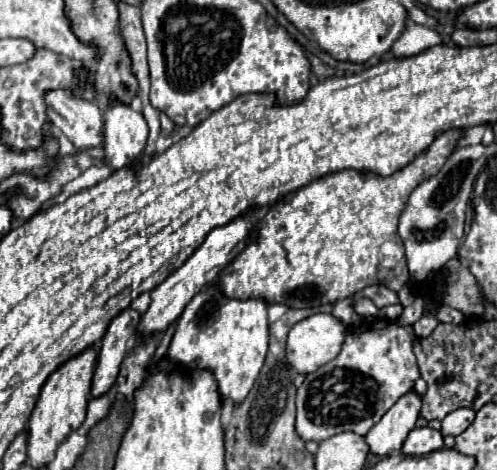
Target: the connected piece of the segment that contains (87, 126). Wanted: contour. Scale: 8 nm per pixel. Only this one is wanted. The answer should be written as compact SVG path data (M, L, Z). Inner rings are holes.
M68 91L46 93L48 119L78 149L104 147L104 117L94 101L82 101Z

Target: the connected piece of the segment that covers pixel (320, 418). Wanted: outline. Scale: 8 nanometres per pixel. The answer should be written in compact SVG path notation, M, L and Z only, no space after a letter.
M372 319L364 327L348 329L342 351L336 359L308 373L296 393L296 433L302 441L324 441L336 433L352 431L366 435L382 415L420 379L416 357L412 353L412 327L400 327L396 321Z

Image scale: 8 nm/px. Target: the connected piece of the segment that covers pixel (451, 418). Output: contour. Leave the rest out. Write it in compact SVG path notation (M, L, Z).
M456 409L452 413L448 413L442 419L442 435L460 435L462 431L468 429L468 425L476 419L476 413L472 409Z

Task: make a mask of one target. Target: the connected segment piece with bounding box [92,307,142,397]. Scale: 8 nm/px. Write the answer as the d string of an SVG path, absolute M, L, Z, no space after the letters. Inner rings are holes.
M132 307L124 309L118 313L112 323L108 325L106 335L100 341L100 351L98 351L98 361L96 361L96 371L92 379L92 395L100 397L104 395L116 381L118 377L118 367L122 359L128 353L128 339L136 333L140 313Z

